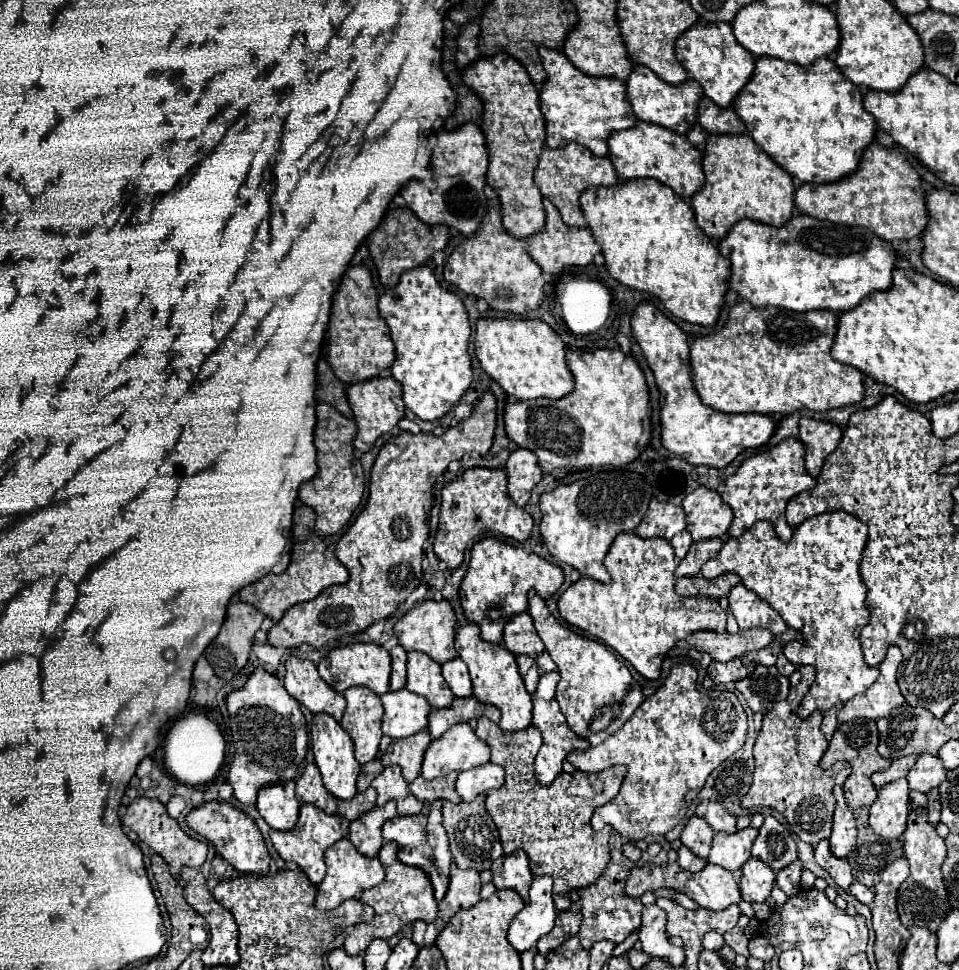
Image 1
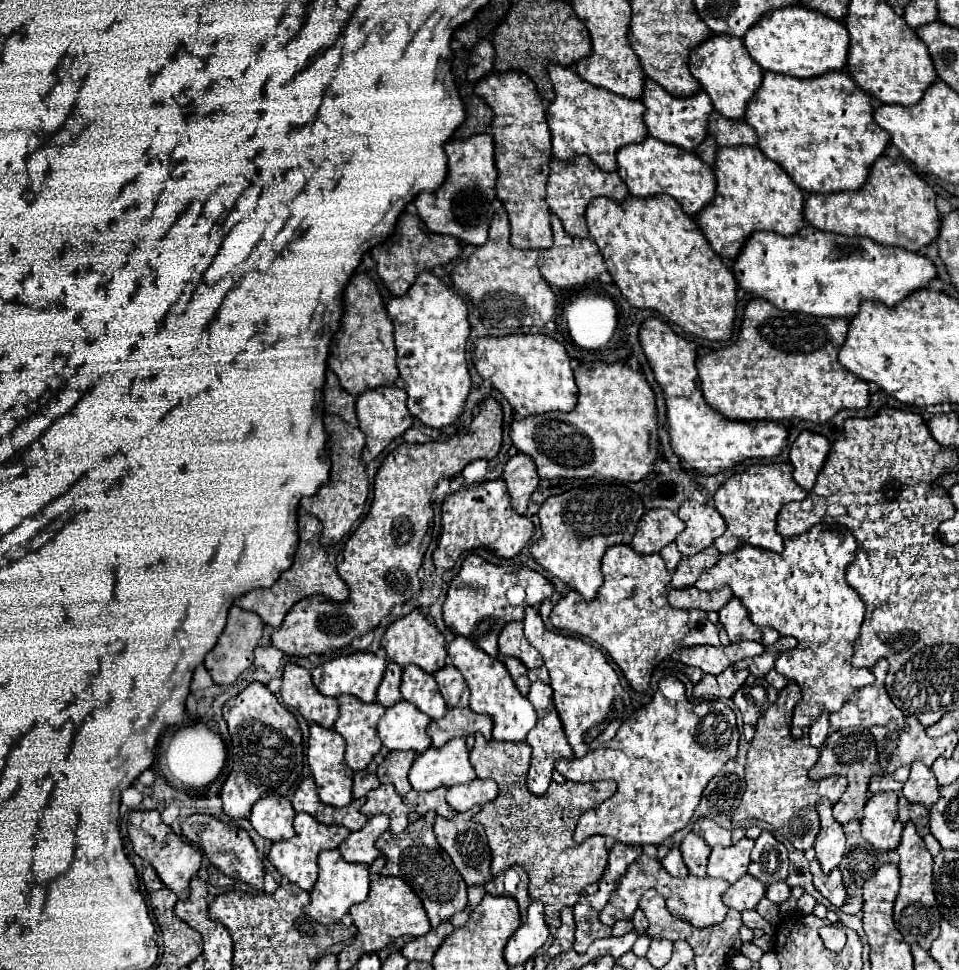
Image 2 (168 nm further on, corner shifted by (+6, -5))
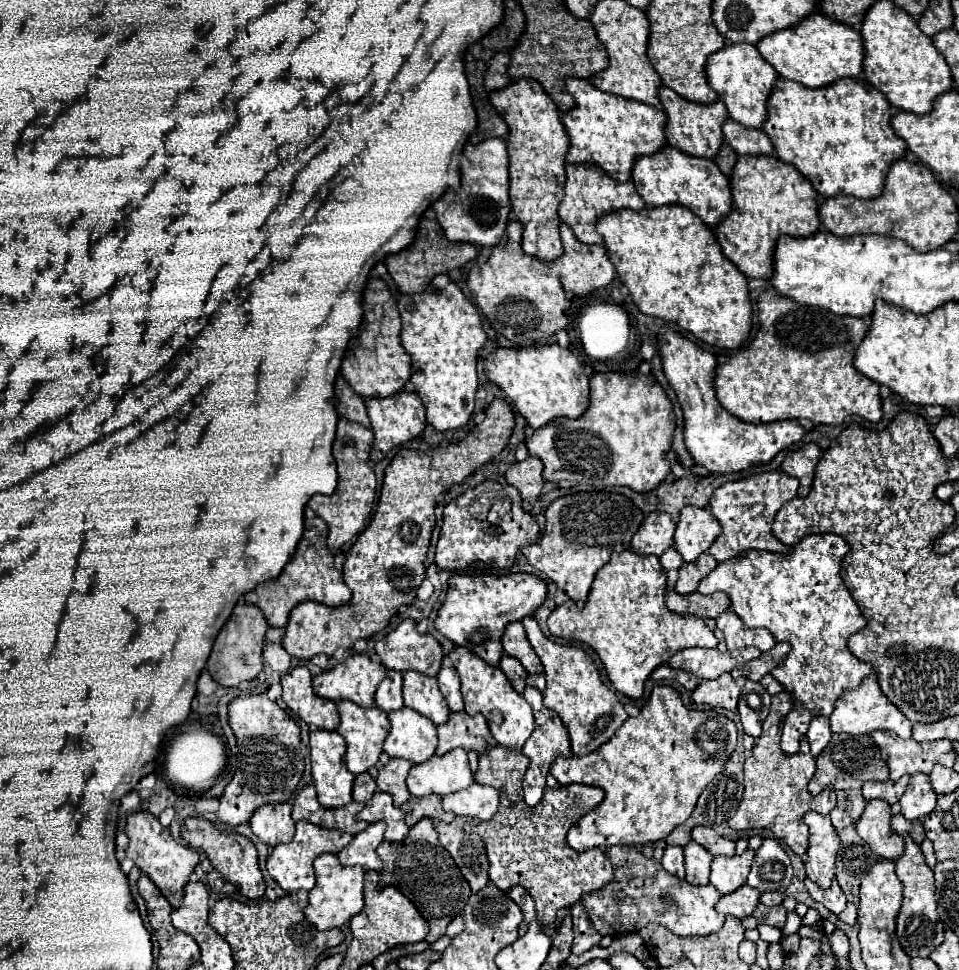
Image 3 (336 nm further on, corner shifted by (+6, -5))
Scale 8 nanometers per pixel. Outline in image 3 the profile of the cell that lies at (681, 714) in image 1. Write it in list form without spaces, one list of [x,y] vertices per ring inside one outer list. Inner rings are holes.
[[[657,685],[651,693],[649,703],[641,709],[637,717],[629,717],[615,735],[583,757],[557,757],[551,765],[551,775],[561,785],[583,783],[601,787],[605,799],[593,811],[589,811],[577,825],[567,833],[567,843],[575,851],[587,851],[593,847],[607,849],[613,845],[645,845],[665,839],[677,825],[685,823],[695,809],[697,797],[709,781],[713,781],[721,771],[729,755],[735,751],[737,727],[725,715],[717,711],[691,711],[683,705],[681,695],[673,687]]]

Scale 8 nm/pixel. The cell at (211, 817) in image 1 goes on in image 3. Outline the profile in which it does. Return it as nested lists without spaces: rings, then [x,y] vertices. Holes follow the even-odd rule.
[[[203,817],[185,819],[183,825],[181,825],[181,837],[187,845],[191,845],[195,849],[203,849],[207,859],[211,861],[213,869],[219,871],[227,881],[239,885],[241,891],[249,899],[253,899],[253,901],[263,899],[267,885],[263,881],[263,875],[261,875],[261,869],[259,869],[259,863],[257,863],[257,849],[247,837],[243,837],[239,833],[223,833],[223,831],[215,829],[213,823],[203,819]]]

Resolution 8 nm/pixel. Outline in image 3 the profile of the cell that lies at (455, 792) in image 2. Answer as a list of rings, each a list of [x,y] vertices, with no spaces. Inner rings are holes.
[[[473,783],[463,791],[445,795],[443,807],[459,817],[479,817],[481,821],[489,821],[497,813],[499,791],[495,787]]]

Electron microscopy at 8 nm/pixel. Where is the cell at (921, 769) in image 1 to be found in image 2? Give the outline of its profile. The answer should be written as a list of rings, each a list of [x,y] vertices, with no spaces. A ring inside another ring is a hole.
[[[913,763],[911,775],[901,793],[911,803],[923,803],[931,807],[939,799],[939,783],[927,765]]]

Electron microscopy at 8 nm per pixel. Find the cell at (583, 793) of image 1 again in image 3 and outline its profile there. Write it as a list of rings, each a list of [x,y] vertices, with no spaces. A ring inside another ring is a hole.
[[[501,745],[491,747],[485,755],[479,755],[479,771],[475,781],[481,785],[493,785],[499,791],[501,803],[497,815],[491,821],[479,823],[475,833],[483,839],[485,851],[491,863],[489,879],[501,889],[509,891],[515,885],[521,885],[537,905],[537,919],[541,929],[551,937],[555,935],[557,911],[571,907],[583,895],[597,891],[613,881],[613,867],[607,863],[605,853],[593,849],[593,853],[573,851],[565,835],[567,831],[591,809],[595,809],[605,793],[591,785],[560,785],[557,788],[546,787],[543,803],[537,807],[527,807],[523,801],[521,779],[529,759],[521,751],[511,751]]]

